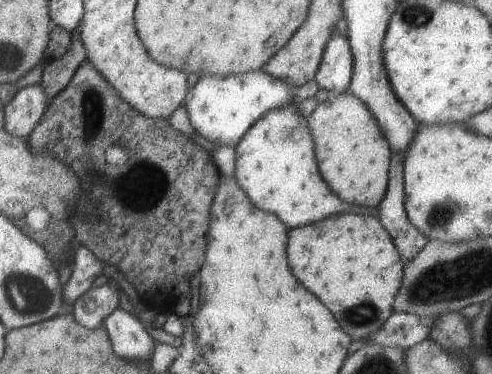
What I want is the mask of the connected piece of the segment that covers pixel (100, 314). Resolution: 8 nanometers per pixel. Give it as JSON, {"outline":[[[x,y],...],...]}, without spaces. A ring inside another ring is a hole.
{"outline":[[[106,284],[100,287],[91,286],[82,295],[76,297],[72,305],[76,323],[88,329],[96,329],[100,321],[104,321],[104,317],[116,309],[116,304],[119,305],[119,292],[120,287],[116,295]]]}

